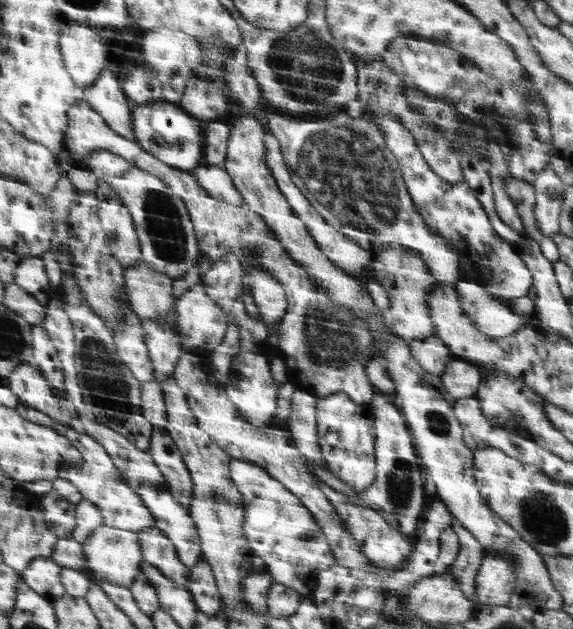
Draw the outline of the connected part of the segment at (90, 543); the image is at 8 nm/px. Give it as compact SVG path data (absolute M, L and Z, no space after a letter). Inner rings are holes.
M101 525L84 541L84 553L86 553L88 569L92 569L90 577L93 580L104 579L114 585L129 588L138 579L143 553L137 532Z

